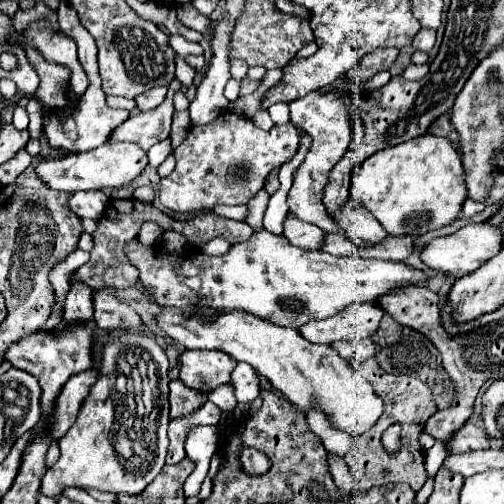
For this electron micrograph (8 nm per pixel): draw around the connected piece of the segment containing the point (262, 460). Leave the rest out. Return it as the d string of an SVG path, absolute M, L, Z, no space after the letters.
M248 447L242 453L242 469L244 473L250 473L250 475L264 475L270 469L270 459L266 453Z

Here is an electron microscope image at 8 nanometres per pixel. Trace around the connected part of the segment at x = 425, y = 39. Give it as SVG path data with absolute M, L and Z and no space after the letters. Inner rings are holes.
M433 29L421 30L415 35L412 46L416 50L421 50L429 53L436 43L436 31Z

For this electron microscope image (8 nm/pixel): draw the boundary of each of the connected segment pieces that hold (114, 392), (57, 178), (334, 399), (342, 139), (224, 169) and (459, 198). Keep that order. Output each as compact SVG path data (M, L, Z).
M122 331L120 337L104 347L100 377L90 387L88 397L82 403L76 423L70 431L58 441L60 443L60 457L58 461L46 471L42 477L42 493L46 495L60 495L64 487L86 487L98 491L112 491L112 493L128 493L138 495L146 489L150 481L162 471L164 457L168 449L168 359L164 349L148 335L138 335L130 331Z
M106 143L98 149L68 155L62 161L52 163L40 163L38 165L38 177L52 189L58 191L84 191L84 189L118 189L130 185L148 165L146 151L140 145L134 143Z
M160 307L156 325L166 337L174 339L174 343L184 349L218 349L236 361L250 363L282 395L286 395L298 411L308 411L310 403L316 399L332 425L348 431L352 437L360 437L382 415L382 399L356 373L356 369L352 369L348 361L342 361L342 357L338 357L330 345L314 345L304 341L298 329L274 325L272 321L262 321L252 313L238 313L238 309L222 313L222 317L212 317L206 323L202 321L200 309L194 309L194 313L186 317L182 309Z
M312 91L306 97L290 101L288 105L290 105L290 121L302 127L306 133L310 133L314 139L304 163L294 175L294 183L288 193L288 207L290 211L296 213L300 221L318 225L322 231L328 233L340 231L338 223L334 223L334 219L326 213L326 207L322 203L322 189L328 181L330 169L342 159L342 153L350 149L350 141L354 141L356 125L354 125L354 117L350 117L350 95L336 93L336 91L328 91L328 93Z
M224 111L212 123L190 129L188 137L176 147L176 169L160 179L160 201L164 207L180 213L214 209L220 203L248 203L262 189L266 175L294 157L298 145L300 135L292 123L274 125L270 131L264 131L250 119Z
M414 137L354 167L350 197L370 209L390 235L424 235L452 223L468 197L462 155L446 137Z

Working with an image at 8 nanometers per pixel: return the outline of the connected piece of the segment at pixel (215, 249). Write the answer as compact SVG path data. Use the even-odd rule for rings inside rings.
M220 236L205 244L201 251L209 256L220 256L226 253L230 247L231 244Z

